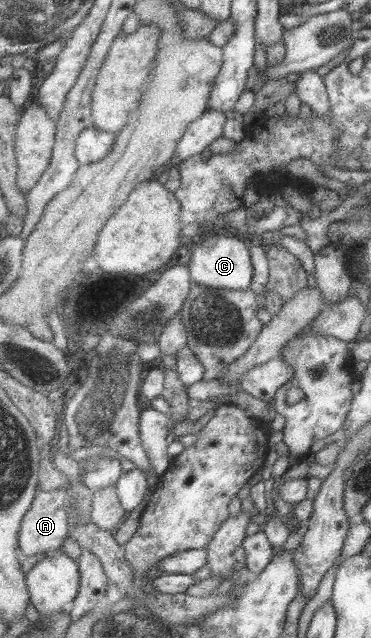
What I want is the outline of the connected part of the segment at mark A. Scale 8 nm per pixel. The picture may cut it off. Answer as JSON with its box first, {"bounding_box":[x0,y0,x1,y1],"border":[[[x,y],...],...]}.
{"bounding_box":[19,490,70,557],"border":[[[64,490],[40,491],[35,497],[33,506],[25,515],[19,533],[19,549],[21,556],[44,557],[48,551],[58,550],[64,545],[66,537],[70,536],[70,515],[67,501],[69,497]]]}

